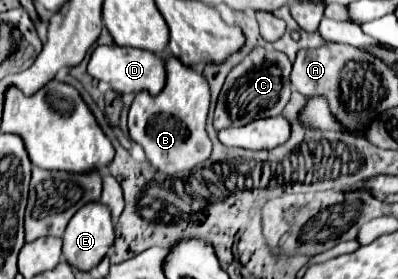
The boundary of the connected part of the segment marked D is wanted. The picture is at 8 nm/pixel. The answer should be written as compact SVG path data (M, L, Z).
M97 46L89 60L89 74L97 80L107 82L119 94L131 92L149 92L159 94L165 86L165 60L149 50L141 48L123 48L123 46Z

